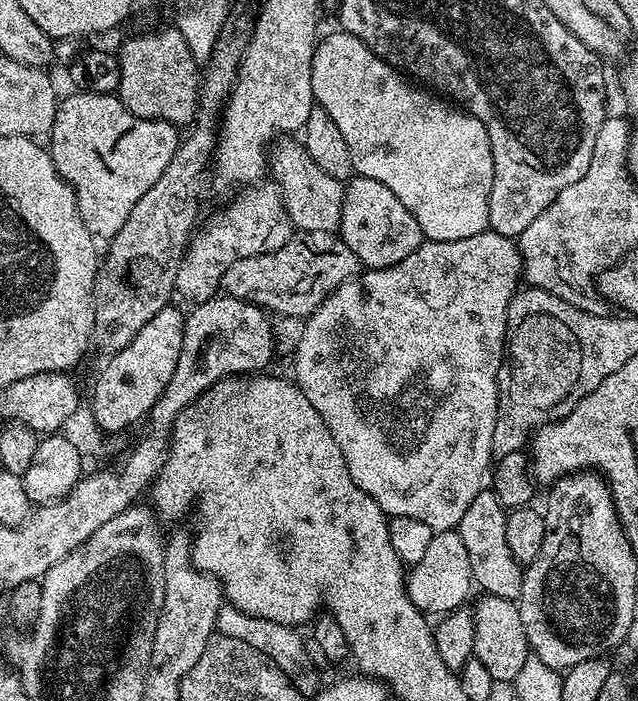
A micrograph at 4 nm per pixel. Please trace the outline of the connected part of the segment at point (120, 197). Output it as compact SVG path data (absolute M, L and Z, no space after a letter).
M76 90L73 93L73 96L68 96L65 100L63 97L56 106L56 117L50 133L52 161L56 167L57 174L74 190L76 205L80 211L82 222L86 222L86 230L90 230L93 237L101 238L100 236L104 236L103 238L110 238L114 234L118 234L118 230L122 230L122 226L125 224L126 218L130 218L130 210L134 210L134 205L138 202L138 198L142 198L142 194L146 194L146 190L150 190L150 186L154 186L154 182L158 182L158 178L162 178L162 170L166 170L166 166L170 166L170 158L174 158L176 149L180 147L182 136L181 133L176 133L179 132L177 127L170 122L147 120L130 114L130 110L126 110L126 106L121 102L119 95L107 92L89 92L87 90Z

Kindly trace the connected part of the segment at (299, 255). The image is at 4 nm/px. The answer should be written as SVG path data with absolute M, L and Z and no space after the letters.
M297 231L278 250L235 260L230 270L222 274L220 287L223 295L257 304L269 313L307 318L329 294L338 290L342 282L351 280L361 268L360 259L339 235Z

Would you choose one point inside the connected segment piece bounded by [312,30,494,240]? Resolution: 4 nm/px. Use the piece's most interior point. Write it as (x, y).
(436, 160)

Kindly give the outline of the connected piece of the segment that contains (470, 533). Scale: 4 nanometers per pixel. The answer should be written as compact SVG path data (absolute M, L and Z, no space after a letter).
M482 490L466 506L466 514L462 514L462 522L458 526L462 546L466 546L466 558L470 558L470 570L477 589L481 593L498 598L519 601L524 568L510 552L506 542L506 509L500 505L496 495L490 490Z

